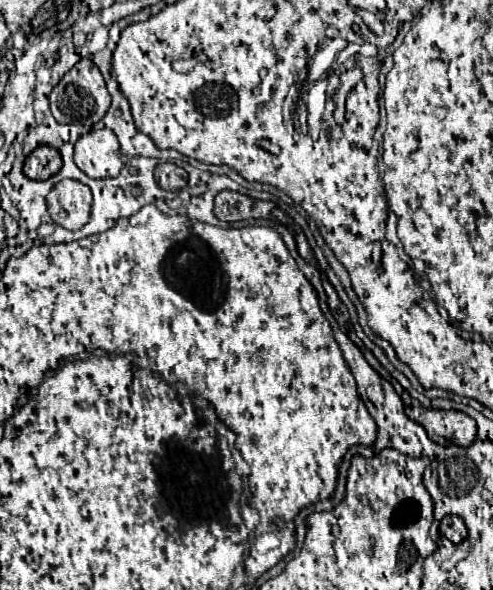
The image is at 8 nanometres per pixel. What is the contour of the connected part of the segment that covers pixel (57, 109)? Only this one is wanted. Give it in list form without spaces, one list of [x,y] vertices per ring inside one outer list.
[[[83,59],[53,87],[53,91],[49,95],[49,103],[51,103],[51,113],[59,123],[63,123],[63,125],[79,123],[85,127],[93,127],[107,113],[107,109],[111,105],[111,95],[107,93],[103,75],[97,69],[97,65],[89,59]]]

